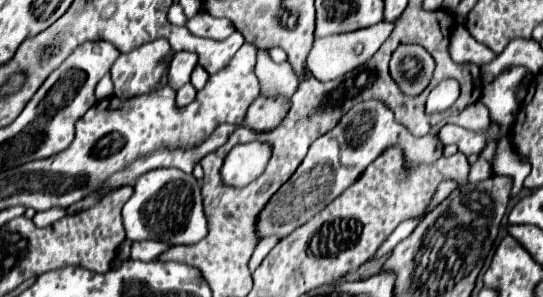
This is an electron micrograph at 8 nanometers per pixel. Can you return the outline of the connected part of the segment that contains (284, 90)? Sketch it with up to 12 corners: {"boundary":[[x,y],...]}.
{"boundary":[[258,49],[255,73],[262,89],[294,95],[298,75],[288,61],[272,63]]}

